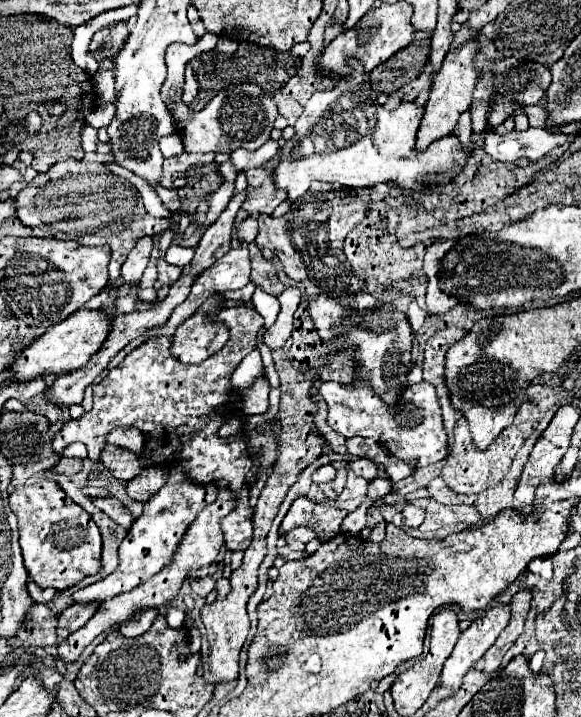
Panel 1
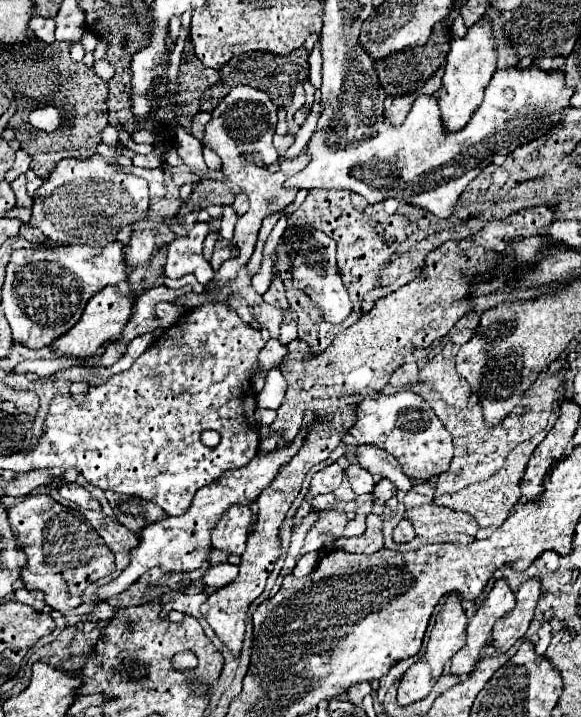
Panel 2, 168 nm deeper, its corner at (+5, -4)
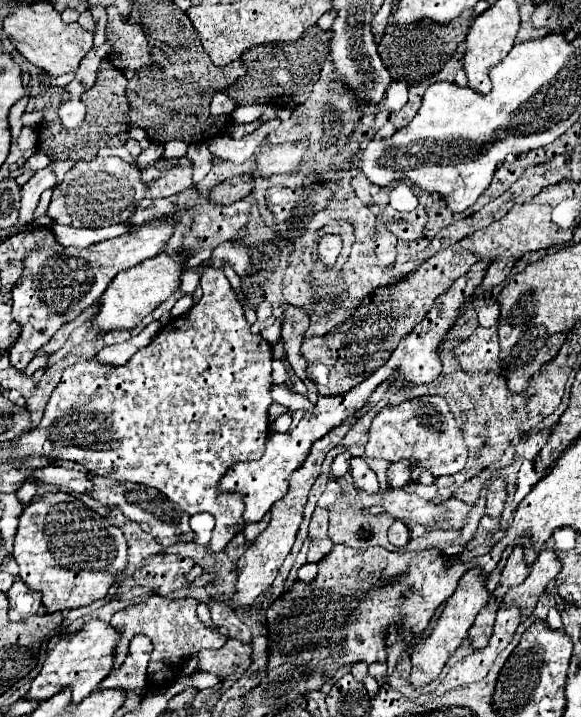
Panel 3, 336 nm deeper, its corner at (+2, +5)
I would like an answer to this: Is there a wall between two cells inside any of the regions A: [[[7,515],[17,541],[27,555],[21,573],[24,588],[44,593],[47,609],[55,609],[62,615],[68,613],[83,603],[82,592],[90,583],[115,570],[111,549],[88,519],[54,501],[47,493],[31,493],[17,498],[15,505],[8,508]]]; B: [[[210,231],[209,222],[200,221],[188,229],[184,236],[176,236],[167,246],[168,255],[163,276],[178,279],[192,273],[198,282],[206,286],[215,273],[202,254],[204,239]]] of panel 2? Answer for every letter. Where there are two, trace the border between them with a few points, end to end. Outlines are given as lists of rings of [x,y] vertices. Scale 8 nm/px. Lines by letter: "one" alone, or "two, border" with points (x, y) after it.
A: one
B: one

